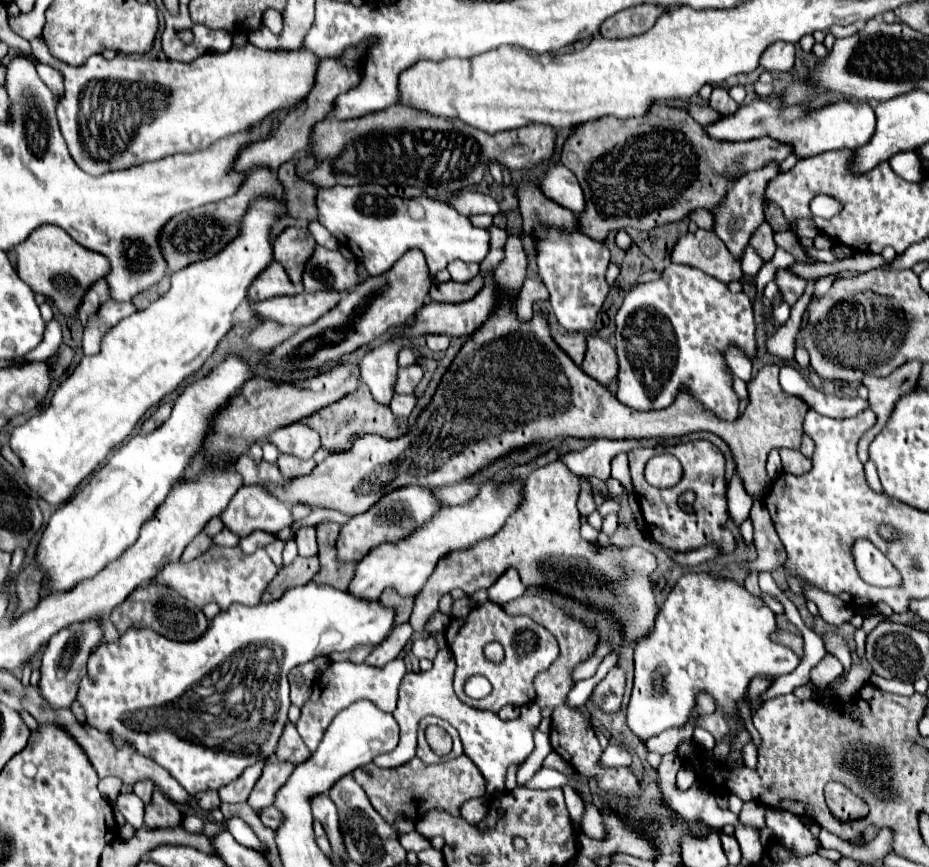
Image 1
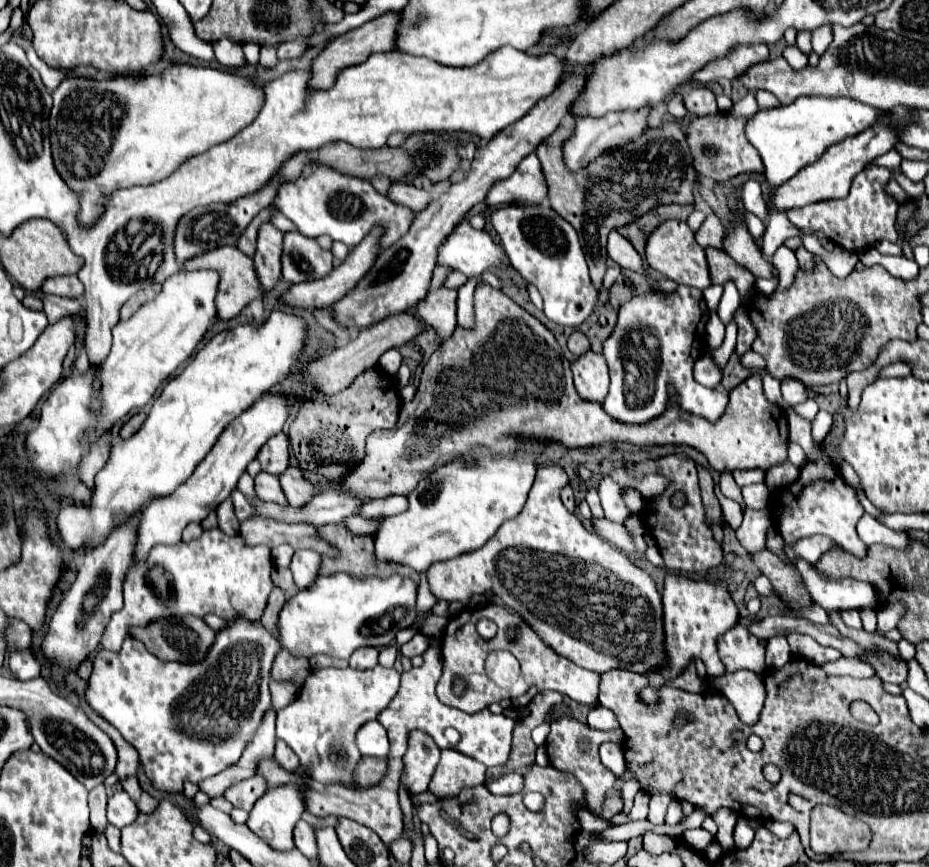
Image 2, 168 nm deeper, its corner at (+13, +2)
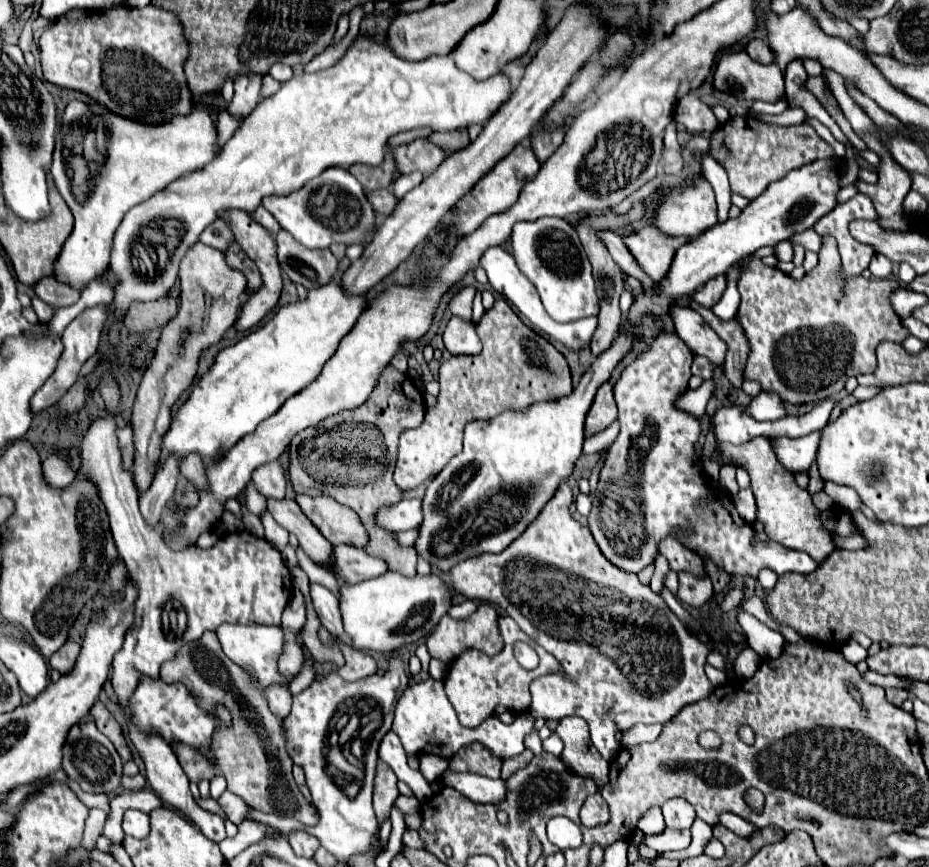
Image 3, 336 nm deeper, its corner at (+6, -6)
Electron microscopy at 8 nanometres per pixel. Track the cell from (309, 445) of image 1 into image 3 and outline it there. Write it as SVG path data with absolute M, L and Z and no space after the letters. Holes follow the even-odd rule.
M278 460L262 464L252 474L252 482L264 496L272 498L284 498L286 492L286 472Z

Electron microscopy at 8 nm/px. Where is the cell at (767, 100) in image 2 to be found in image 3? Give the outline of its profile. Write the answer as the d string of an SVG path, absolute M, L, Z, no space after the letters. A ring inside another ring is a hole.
M794 58L792 62L788 62L788 66L786 66L786 100L788 100L788 108L802 108L808 118L820 120L830 130L838 128L838 124L830 118L826 108L822 104L818 104L816 96L808 94L806 80L808 80L808 74L802 66L802 60Z

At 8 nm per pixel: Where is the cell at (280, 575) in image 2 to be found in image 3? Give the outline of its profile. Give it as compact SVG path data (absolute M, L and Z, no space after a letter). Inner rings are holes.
M304 643L302 645L302 650L305 657L305 662L302 665L300 674L298 674L298 678L294 678L294 680L292 680L292 684L290 684L292 694L298 694L298 692L306 690L306 688L312 684L314 676L316 676L313 668L313 657Z

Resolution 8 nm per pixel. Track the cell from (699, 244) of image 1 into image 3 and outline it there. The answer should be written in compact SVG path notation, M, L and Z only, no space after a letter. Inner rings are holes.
M644 226L630 236L624 238L626 246L630 246L634 258L638 258L638 264L644 266L644 270L656 280L662 282L670 270L672 258L684 242L690 242L690 238L684 236L668 236L662 234L662 230Z

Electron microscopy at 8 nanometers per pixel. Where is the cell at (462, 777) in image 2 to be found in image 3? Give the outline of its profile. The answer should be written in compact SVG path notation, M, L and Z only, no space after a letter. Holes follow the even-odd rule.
M474 744L474 746L468 746L466 750L462 750L462 754L450 758L448 770L450 772L472 772L472 774L480 774L480 776L500 778L500 766L502 766L502 762L498 762L498 758L494 758L480 744Z

